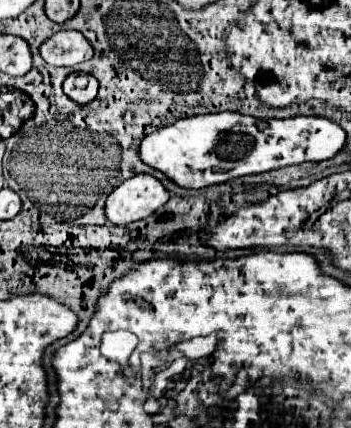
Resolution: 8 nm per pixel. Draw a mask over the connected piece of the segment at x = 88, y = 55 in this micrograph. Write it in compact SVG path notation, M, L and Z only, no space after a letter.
M61 30L39 46L41 58L51 66L75 66L93 58L93 48L77 30Z

